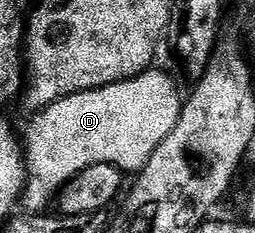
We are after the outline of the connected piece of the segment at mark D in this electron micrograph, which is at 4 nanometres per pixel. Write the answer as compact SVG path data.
M148 68L135 78L124 78L117 84L70 94L38 111L32 117L35 119L27 130L27 138L25 134L26 193L32 194L35 198L41 197L42 194L58 195L68 180L76 178L85 168L102 162L120 168L142 168L149 160L149 156L157 152L161 140L165 140L165 136L173 132L173 128L179 123L181 113L181 94L179 98L179 90L175 87L174 80L155 69Z

